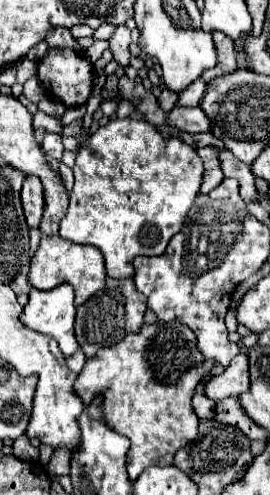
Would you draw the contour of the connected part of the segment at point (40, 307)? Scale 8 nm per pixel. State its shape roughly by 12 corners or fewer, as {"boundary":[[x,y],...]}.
{"boundary":[[71,285],[31,289],[21,315],[55,337],[65,357],[79,349]]}

